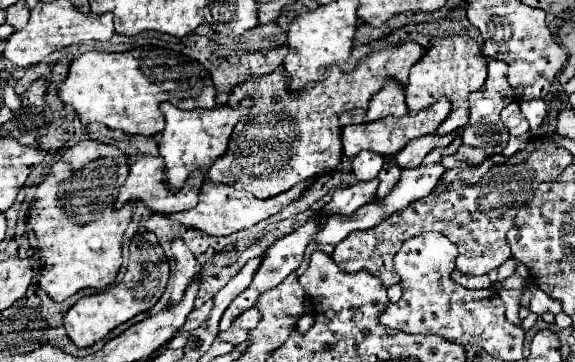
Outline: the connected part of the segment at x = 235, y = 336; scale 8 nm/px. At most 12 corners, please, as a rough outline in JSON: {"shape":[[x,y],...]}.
{"shape":[[230,327],[216,339],[232,345],[246,341],[246,329]]}

